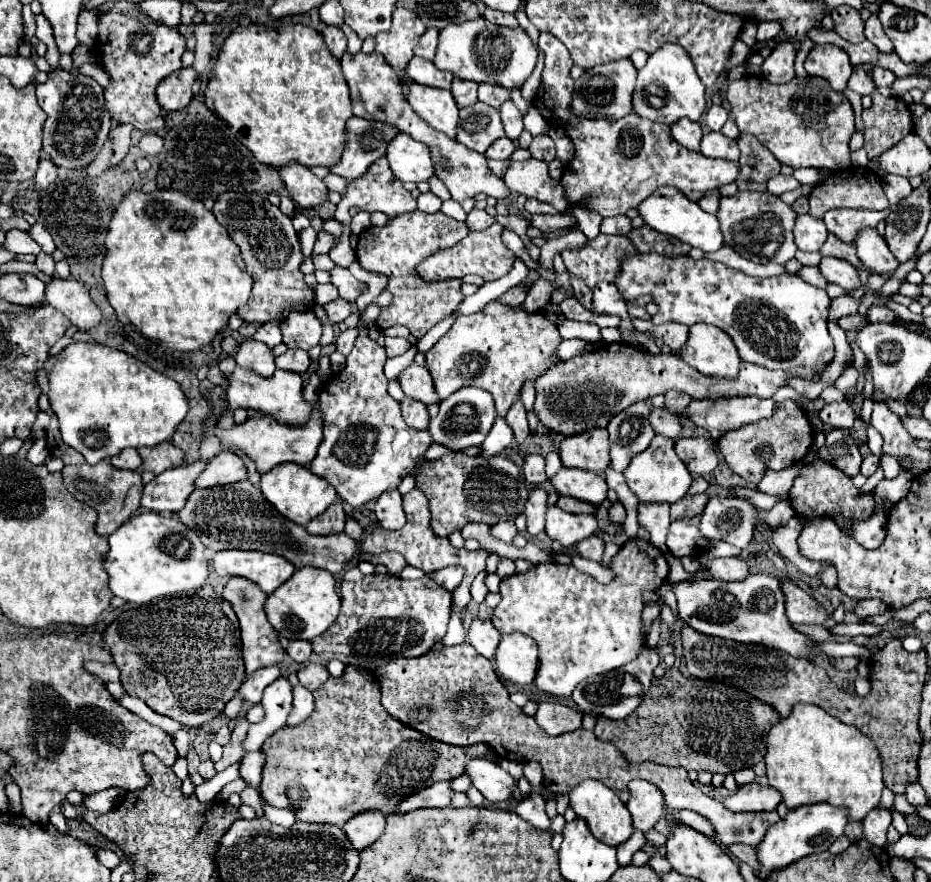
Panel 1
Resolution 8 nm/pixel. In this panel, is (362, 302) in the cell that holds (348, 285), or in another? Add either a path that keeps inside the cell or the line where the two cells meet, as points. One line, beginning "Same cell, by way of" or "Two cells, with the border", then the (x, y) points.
Two cells, with the border (349, 268), (353, 277), (366, 286), (366, 289), (355, 299), (354, 305)

